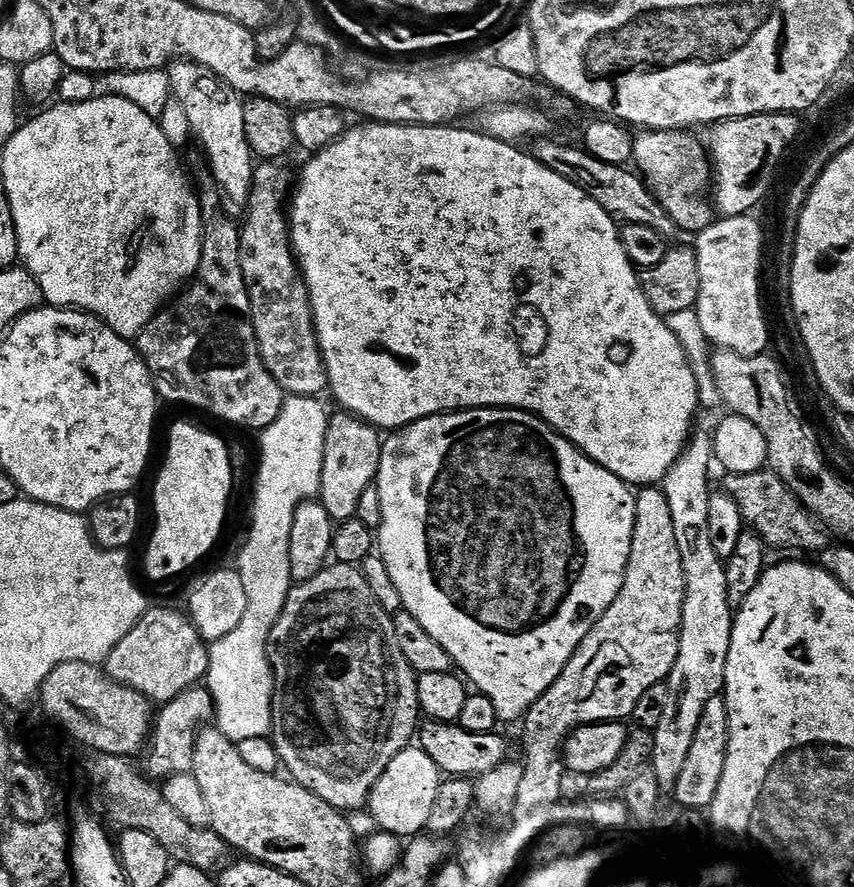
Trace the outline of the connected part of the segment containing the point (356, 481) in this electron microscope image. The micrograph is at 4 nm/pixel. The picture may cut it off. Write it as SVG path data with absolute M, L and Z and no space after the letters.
M337 411L328 421L326 446L322 458L322 478L320 479L319 499L348 500L354 502L366 490L366 486L375 484L382 458L381 433L372 424L352 415L351 412Z

